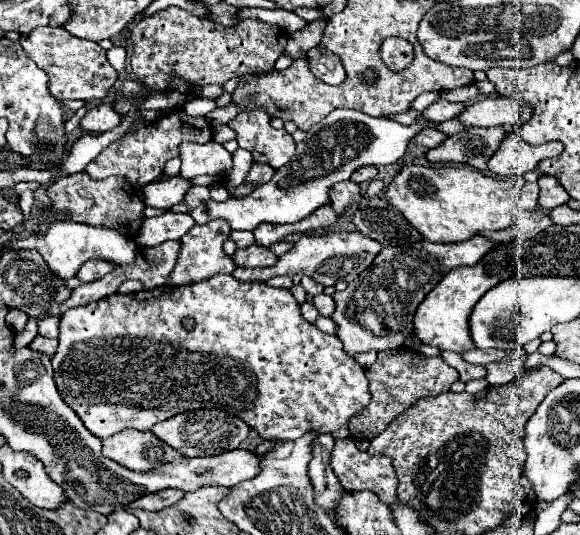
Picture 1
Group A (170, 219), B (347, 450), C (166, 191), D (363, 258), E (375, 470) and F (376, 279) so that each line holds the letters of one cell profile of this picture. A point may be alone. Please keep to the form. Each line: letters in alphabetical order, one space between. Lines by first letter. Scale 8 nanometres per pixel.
A
B E
C
D
F

